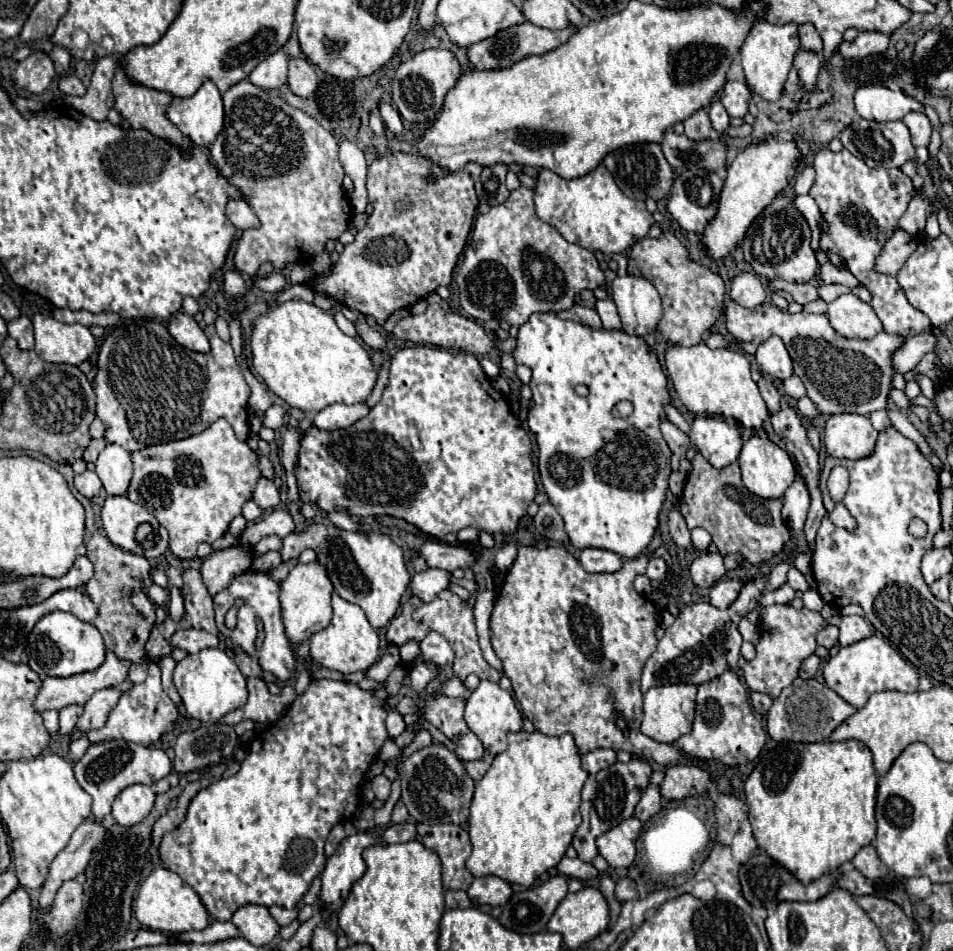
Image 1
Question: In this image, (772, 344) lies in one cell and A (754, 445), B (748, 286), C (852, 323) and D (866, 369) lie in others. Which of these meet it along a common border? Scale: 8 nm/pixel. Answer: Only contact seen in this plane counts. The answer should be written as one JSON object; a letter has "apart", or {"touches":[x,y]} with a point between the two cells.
{"A":"apart","B":"apart","C":"apart","D":{"touches":[780,339]}}

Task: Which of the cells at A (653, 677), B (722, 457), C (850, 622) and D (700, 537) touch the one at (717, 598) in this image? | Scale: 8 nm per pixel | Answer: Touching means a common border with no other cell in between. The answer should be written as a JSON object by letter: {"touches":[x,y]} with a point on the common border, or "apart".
{"A":{"touches":[735,599]},"B":"apart","C":"apart","D":"apart"}

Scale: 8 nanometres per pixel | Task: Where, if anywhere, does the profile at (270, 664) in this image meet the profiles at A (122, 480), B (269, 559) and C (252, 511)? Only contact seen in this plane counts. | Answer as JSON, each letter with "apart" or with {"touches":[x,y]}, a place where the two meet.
{"A":"apart","B":{"touches":[259,571]},"C":"apart"}

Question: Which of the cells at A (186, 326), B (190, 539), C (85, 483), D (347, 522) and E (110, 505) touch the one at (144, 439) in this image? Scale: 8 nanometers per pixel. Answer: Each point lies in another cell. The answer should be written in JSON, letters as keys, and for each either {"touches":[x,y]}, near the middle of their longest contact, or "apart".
{"A":{"touches":[187,347]},"B":{"touches":[196,433]},"C":"apart","D":"apart","E":"apart"}

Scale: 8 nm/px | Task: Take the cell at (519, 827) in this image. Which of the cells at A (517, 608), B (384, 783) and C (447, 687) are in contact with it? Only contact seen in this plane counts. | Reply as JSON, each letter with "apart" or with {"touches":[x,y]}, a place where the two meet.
{"A":{"touches":[562,735]},"B":"apart","C":"apart"}

